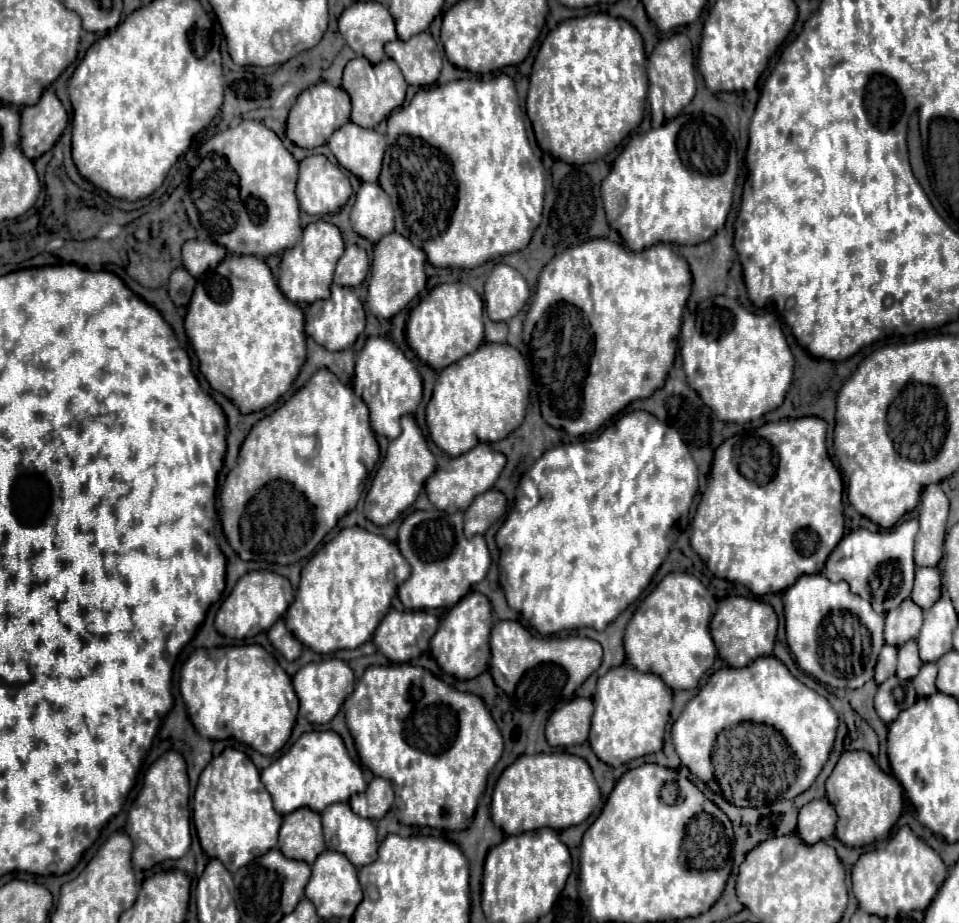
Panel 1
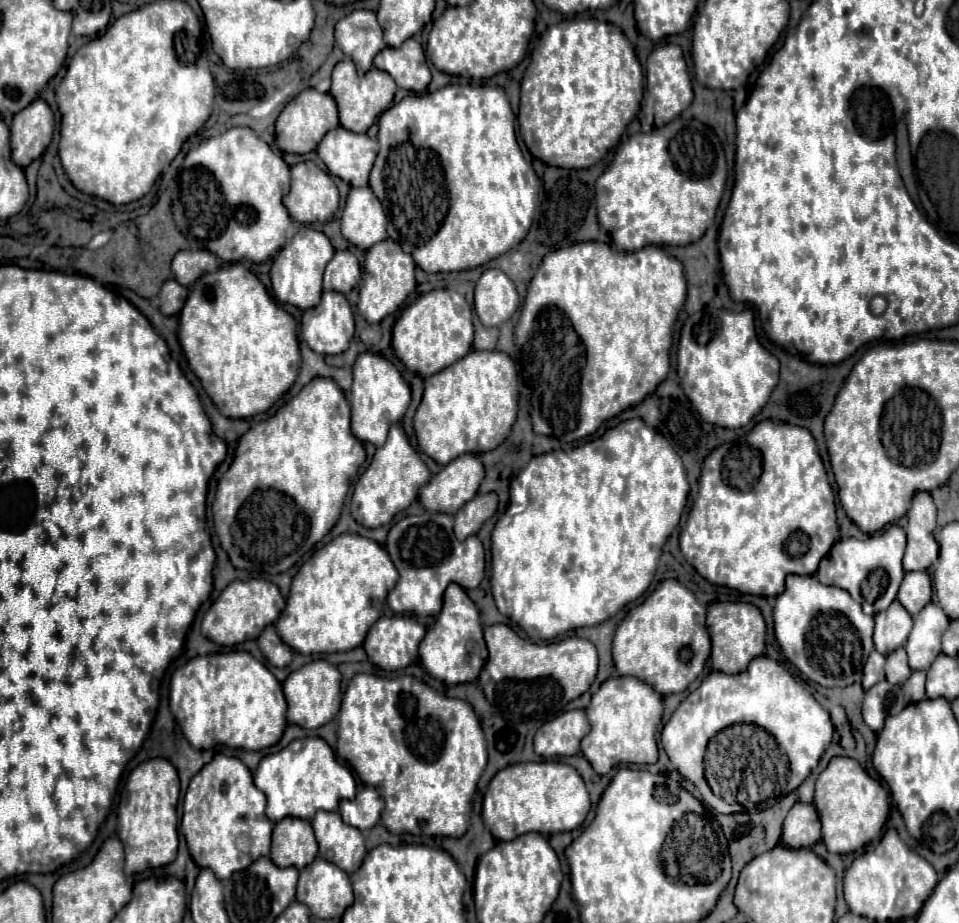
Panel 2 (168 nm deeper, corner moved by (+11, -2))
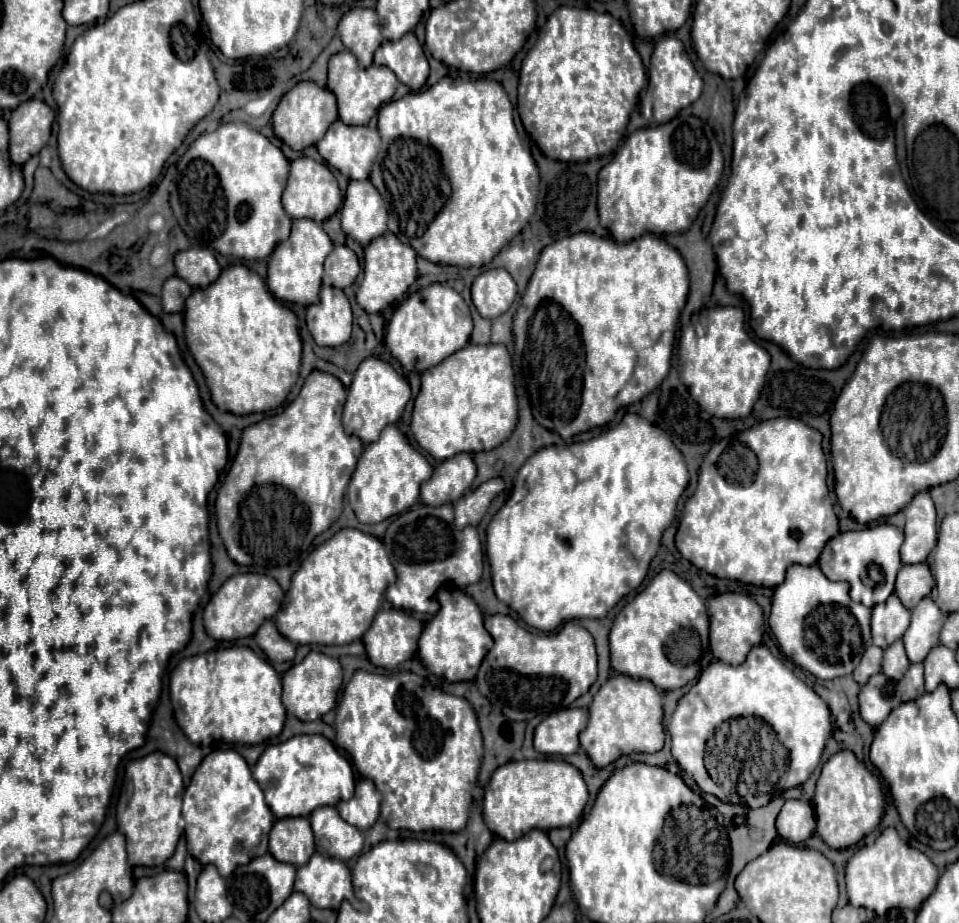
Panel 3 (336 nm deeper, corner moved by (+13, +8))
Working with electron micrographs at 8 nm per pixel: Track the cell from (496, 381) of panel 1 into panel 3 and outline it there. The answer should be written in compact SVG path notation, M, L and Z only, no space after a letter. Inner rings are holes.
M467 344L459 352L451 354L441 364L425 370L421 374L421 390L415 398L411 432L417 444L437 460L447 460L455 454L493 450L505 442L517 424L517 394L513 384L511 356L503 344Z

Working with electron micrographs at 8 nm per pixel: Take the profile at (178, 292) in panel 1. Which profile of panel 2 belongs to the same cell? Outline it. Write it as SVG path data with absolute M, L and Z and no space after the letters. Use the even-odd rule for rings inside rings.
M175 278L167 280L167 282L161 286L161 292L159 292L161 312L163 312L165 316L179 314L179 312L181 312L181 306L185 304L187 294L189 294L189 290L187 290L185 286L181 286Z

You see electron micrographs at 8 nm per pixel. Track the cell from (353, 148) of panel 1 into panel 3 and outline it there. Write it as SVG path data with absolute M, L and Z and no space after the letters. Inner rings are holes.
M335 120L331 124L331 128L327 130L327 134L315 146L317 146L319 154L323 156L323 160L331 168L339 170L343 176L347 176L351 180L367 180L371 166L373 166L373 160L377 158L377 152L379 152L379 144L381 144L381 136L375 128L347 126L341 120Z

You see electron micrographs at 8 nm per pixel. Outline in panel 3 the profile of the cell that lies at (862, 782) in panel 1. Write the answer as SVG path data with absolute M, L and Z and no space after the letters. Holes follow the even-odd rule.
M843 750L833 754L825 764L817 782L813 808L817 816L815 834L835 850L849 848L873 832L883 816L883 790L879 780L861 764L853 752Z

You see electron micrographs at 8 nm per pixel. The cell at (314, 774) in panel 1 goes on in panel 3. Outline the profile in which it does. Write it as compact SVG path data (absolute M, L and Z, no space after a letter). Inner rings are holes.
M293 736L287 742L269 746L257 760L253 778L257 780L259 788L263 788L267 806L271 808L275 818L309 818L315 808L335 806L339 800L349 800L353 796L353 768L325 736Z

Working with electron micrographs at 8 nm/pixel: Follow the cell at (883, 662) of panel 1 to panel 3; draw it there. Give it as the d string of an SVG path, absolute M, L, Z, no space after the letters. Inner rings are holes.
M869 646L869 648L865 650L859 668L855 668L855 672L853 672L855 680L857 680L861 686L867 684L867 680L869 680L873 674L879 674L879 672L881 672L881 658L883 658L883 650L881 650L881 648Z

